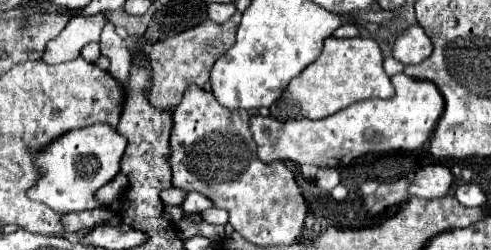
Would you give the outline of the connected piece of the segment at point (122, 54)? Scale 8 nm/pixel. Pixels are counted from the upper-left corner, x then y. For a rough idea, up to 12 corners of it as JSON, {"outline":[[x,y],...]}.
{"outline":[[111,22],[101,32],[109,74],[127,86],[131,52]]}

